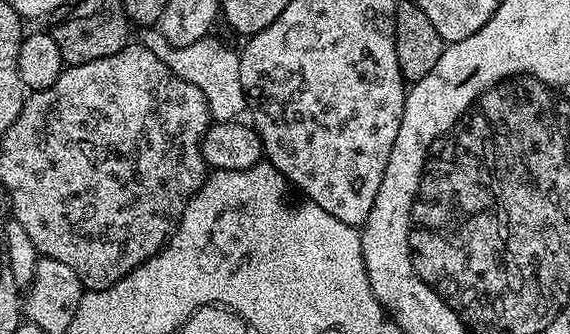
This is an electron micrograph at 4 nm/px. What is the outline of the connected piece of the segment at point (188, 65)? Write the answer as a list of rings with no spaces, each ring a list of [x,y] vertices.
[[[141,27],[138,31],[137,41],[150,49],[158,60],[170,68],[172,72],[183,82],[194,84],[196,88],[206,97],[208,110],[212,114],[213,121],[228,122],[235,121],[241,117],[247,109],[247,98],[242,88],[241,64],[239,53],[228,46],[222,46],[211,34],[194,44],[172,45],[164,36],[159,27]]]

